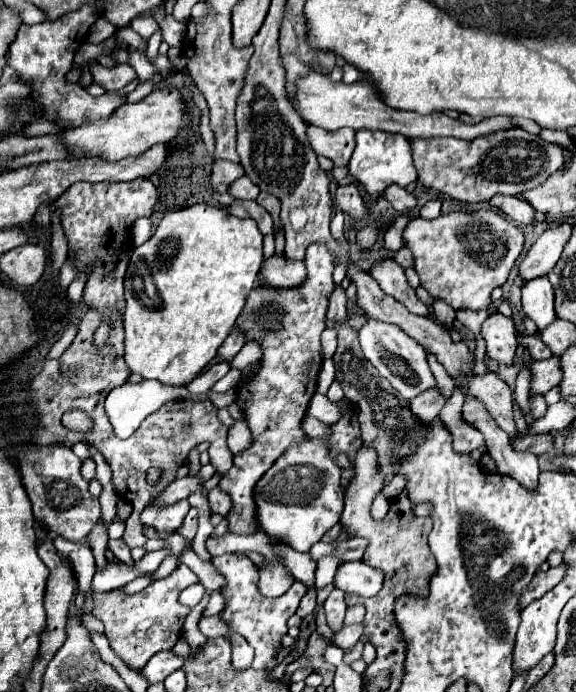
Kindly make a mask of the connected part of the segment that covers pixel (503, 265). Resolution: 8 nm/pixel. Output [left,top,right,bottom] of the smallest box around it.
[403,210,523,316]

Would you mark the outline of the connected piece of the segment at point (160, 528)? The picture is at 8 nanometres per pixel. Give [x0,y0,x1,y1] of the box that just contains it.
[141,500,189,534]

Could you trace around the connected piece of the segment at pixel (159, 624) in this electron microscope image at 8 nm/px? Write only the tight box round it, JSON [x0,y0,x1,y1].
[93,562,199,670]

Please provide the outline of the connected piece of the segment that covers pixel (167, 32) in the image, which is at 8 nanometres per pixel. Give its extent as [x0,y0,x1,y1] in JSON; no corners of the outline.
[155,12,185,46]

